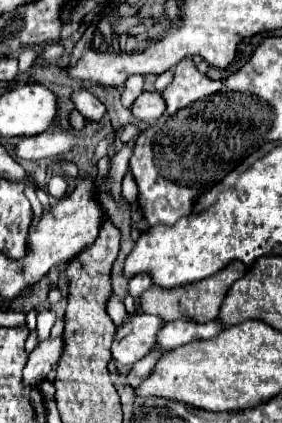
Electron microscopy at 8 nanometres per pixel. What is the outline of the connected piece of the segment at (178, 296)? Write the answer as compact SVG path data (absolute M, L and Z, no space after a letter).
M232 263L228 265L224 271L218 271L216 275L184 285L184 287L176 287L176 289L160 289L156 285L152 285L148 291L144 291L140 295L140 305L138 305L138 313L150 313L150 315L158 315L164 321L178 321L178 319L194 319L196 323L206 323L206 321L214 321L218 317L218 309L224 301L226 291L230 289L230 285L240 279L244 275L246 267L242 263Z

